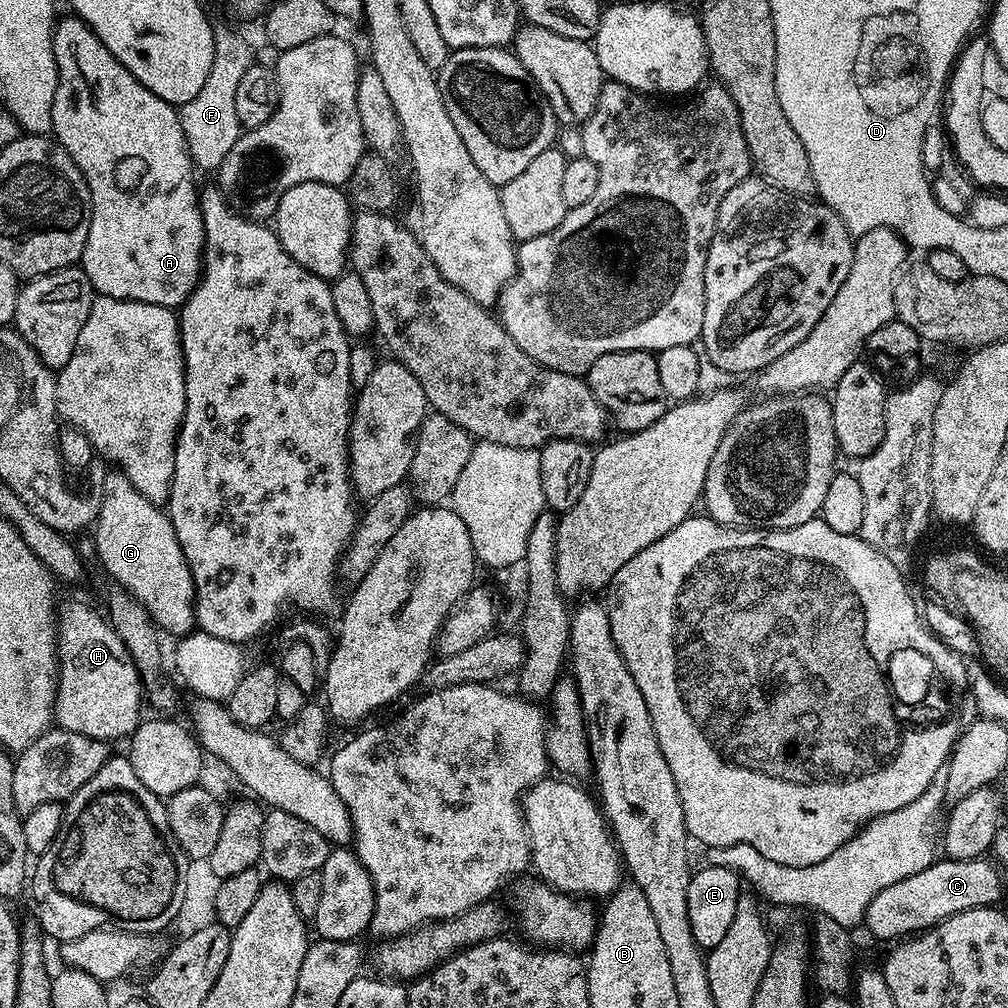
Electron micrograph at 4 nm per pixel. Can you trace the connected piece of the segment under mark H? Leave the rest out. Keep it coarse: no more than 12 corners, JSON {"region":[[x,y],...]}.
{"region":[[84,604],[58,612],[54,720],[123,741],[142,681],[122,638]]}

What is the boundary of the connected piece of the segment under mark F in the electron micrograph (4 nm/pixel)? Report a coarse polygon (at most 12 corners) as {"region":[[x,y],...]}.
{"region":[[218,22],[214,61],[179,113],[193,165],[214,172],[244,127],[238,85],[256,56]]}

